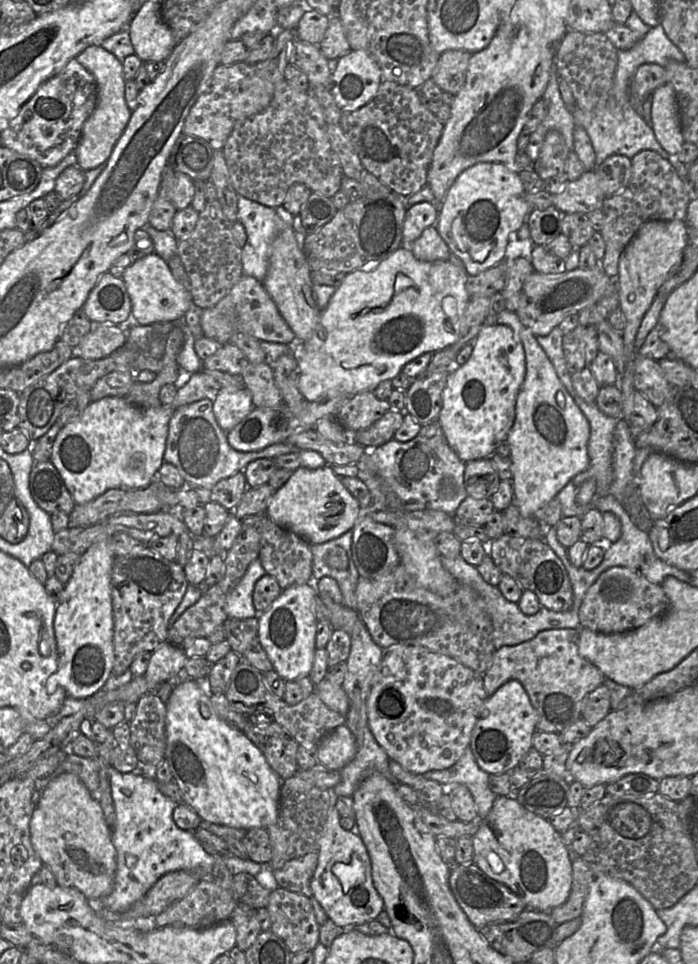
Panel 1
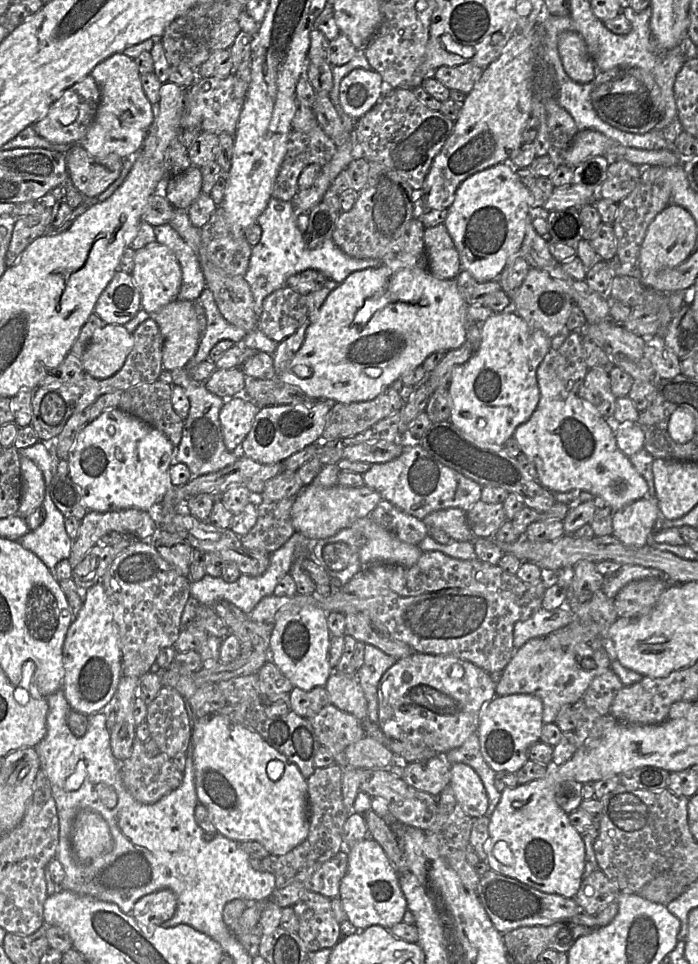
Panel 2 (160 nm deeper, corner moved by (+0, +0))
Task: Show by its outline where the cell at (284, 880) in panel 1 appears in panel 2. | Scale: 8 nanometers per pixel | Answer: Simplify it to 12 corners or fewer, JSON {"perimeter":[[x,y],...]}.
{"perimeter":[[347,851],[324,862],[302,883],[332,899],[339,896]]}

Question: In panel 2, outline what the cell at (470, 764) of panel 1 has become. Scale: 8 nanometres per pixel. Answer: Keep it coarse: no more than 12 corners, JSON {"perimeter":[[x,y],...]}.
{"perimeter":[[478,733],[446,753],[449,764],[467,764],[477,772],[489,799],[491,816],[501,792],[497,772],[481,753]]}

